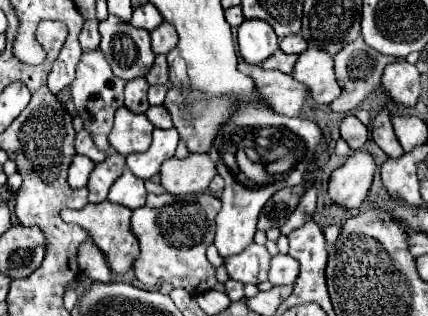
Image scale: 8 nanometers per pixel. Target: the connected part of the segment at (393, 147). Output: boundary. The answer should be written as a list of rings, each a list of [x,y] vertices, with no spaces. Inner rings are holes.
[[[384,109],[380,111],[374,119],[372,119],[372,139],[376,141],[376,145],[392,159],[402,157],[404,149],[398,141],[398,137],[394,135],[392,123],[390,123],[390,113]]]

